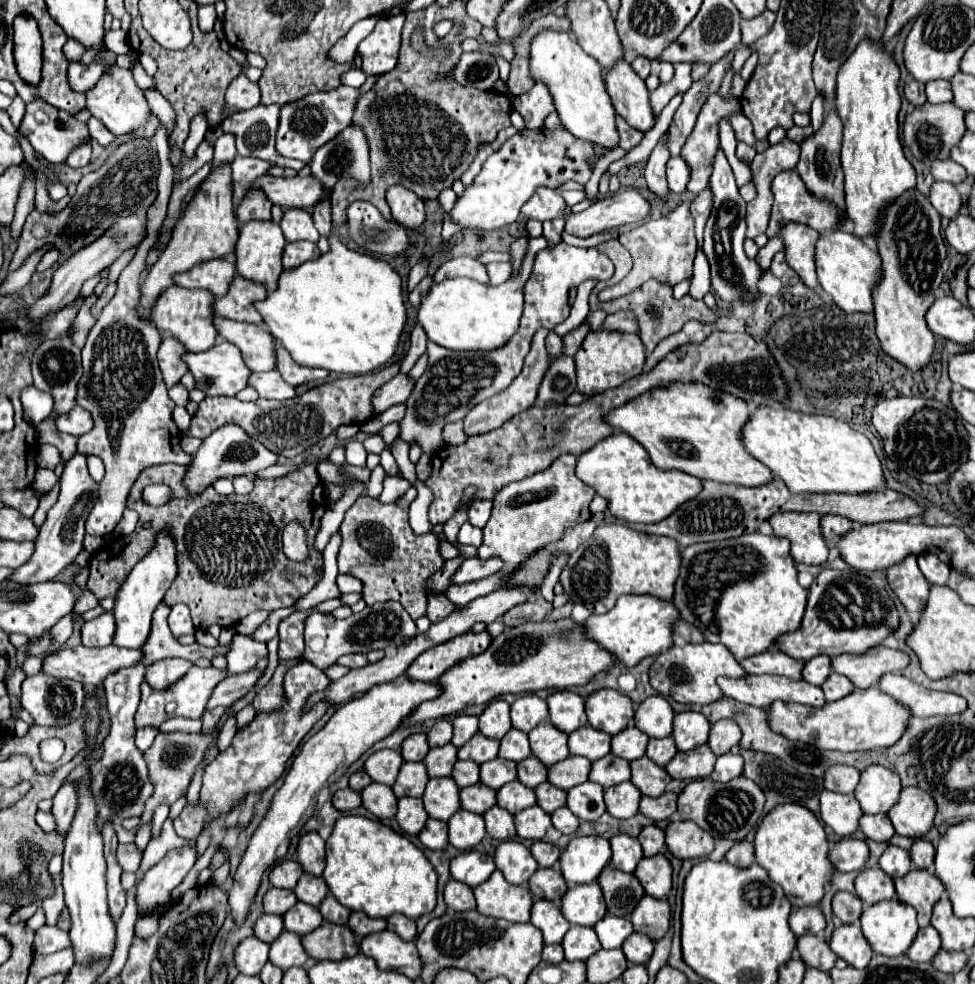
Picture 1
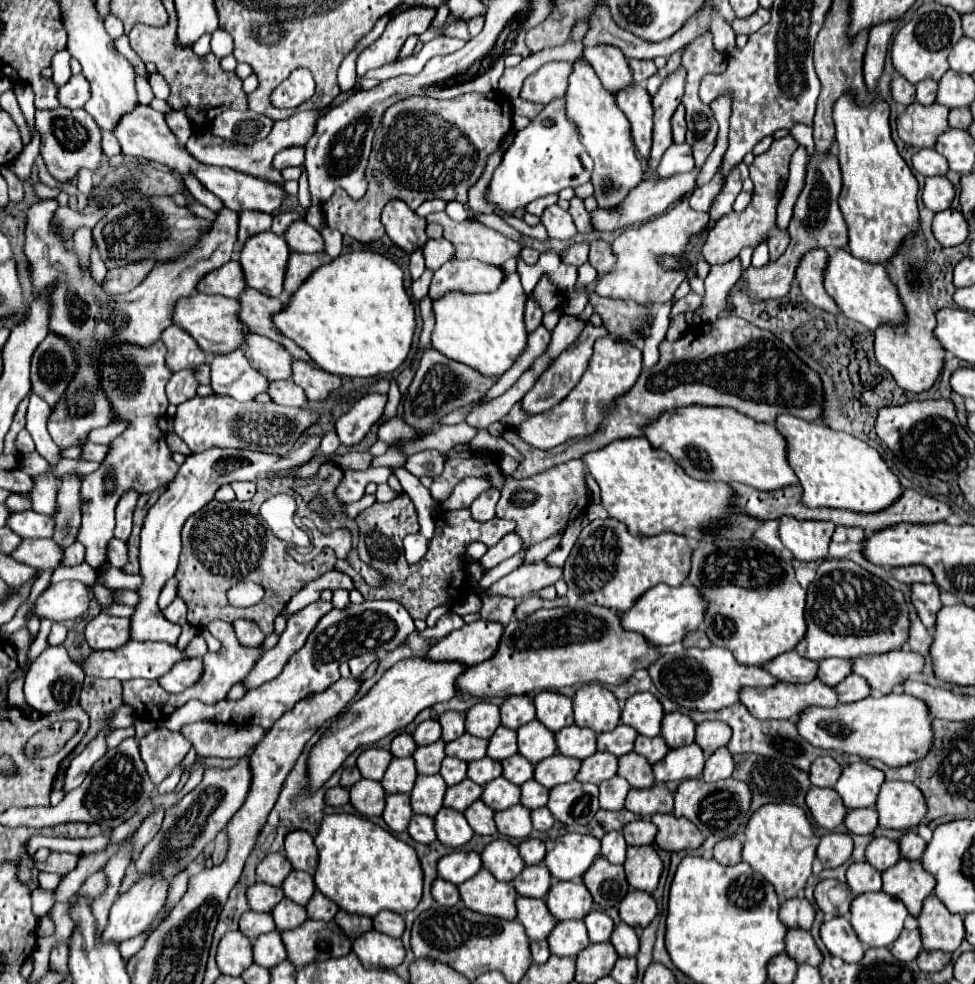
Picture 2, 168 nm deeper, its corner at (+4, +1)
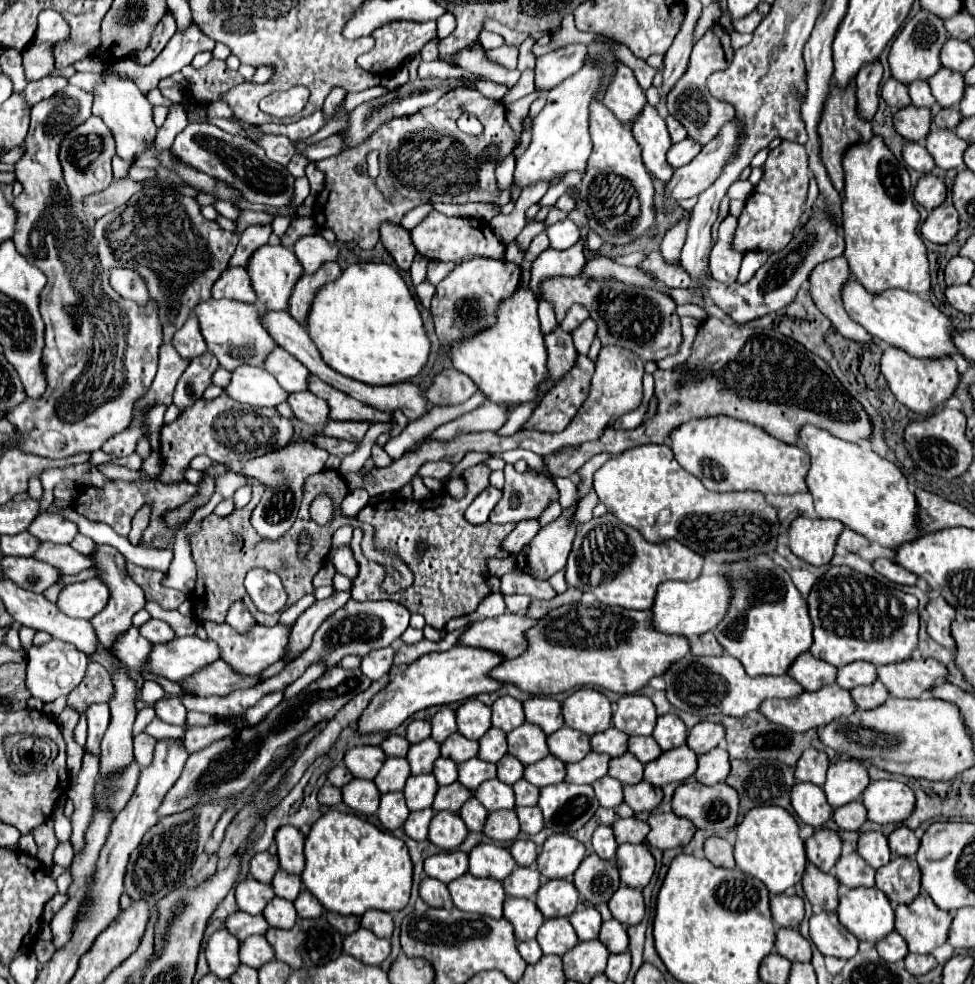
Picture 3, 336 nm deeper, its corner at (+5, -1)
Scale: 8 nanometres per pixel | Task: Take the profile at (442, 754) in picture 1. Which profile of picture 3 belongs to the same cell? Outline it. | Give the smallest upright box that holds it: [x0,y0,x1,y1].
[406,738,440,776]

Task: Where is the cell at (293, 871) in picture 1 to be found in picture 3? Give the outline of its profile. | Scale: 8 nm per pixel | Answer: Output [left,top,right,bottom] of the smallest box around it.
[250,852,280,884]

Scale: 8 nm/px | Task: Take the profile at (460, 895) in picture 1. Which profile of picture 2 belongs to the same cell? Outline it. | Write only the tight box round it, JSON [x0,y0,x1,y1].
[431,878,459,906]

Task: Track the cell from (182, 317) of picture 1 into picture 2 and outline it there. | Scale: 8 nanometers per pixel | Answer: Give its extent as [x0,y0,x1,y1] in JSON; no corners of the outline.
[173,292,247,354]

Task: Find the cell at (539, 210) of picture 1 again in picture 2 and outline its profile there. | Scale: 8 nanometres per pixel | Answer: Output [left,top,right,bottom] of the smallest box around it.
[541,204,577,240]

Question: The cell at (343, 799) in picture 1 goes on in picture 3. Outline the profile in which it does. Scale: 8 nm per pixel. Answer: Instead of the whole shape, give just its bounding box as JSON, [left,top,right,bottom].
[318,784,342,806]

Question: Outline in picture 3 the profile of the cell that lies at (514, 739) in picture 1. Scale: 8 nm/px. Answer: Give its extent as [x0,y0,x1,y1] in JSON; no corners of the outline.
[478,728,508,762]

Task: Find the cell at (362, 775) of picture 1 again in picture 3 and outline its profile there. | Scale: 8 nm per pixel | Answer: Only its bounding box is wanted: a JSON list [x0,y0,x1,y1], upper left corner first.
[328,764,354,788]

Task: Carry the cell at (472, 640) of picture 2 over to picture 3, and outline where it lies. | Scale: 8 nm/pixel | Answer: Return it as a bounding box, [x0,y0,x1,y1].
[458,614,536,660]

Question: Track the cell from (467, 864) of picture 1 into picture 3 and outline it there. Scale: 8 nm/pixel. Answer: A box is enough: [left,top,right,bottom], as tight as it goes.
[424,850,468,884]

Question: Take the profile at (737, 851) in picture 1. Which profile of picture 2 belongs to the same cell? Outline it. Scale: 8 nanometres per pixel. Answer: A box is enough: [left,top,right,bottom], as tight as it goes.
[713,838,741,866]

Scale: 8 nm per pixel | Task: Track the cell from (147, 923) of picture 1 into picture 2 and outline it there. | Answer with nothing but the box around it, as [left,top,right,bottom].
[119,934,145,964]

